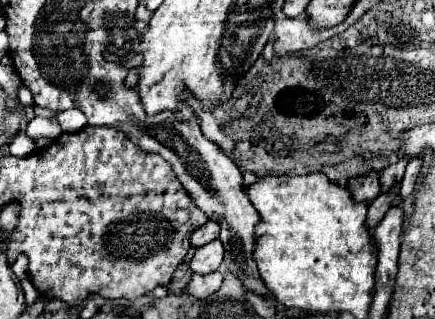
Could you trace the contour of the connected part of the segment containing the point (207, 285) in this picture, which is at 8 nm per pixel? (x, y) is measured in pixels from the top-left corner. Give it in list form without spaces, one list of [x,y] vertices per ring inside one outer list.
[[[211,272],[211,276],[191,276],[191,282],[187,284],[187,294],[191,294],[197,300],[205,300],[215,290],[219,290],[223,282],[221,272]]]

